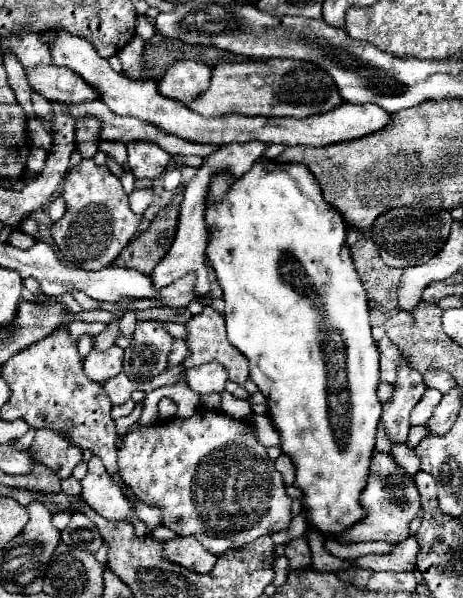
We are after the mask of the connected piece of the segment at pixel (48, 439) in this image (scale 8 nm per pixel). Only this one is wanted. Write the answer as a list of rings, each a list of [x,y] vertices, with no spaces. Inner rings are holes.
[[[41,429],[35,433],[35,439],[29,447],[29,455],[35,461],[47,465],[59,479],[71,477],[73,467],[81,461],[81,449],[75,449],[59,437],[59,433],[51,433],[51,429]]]

